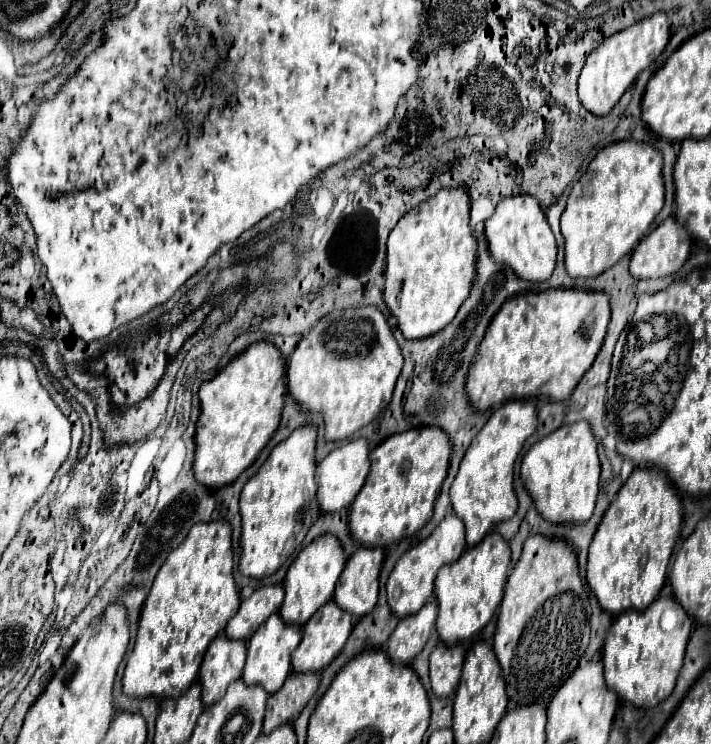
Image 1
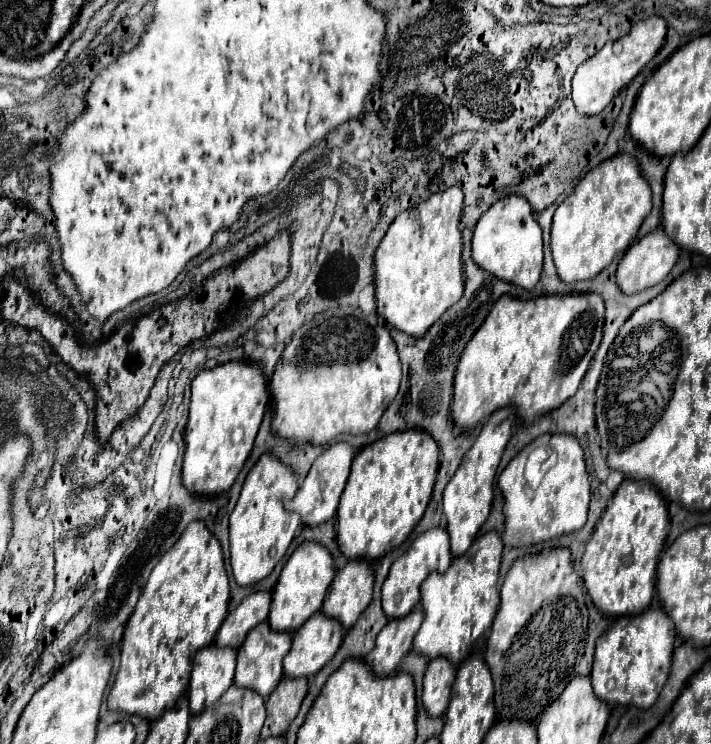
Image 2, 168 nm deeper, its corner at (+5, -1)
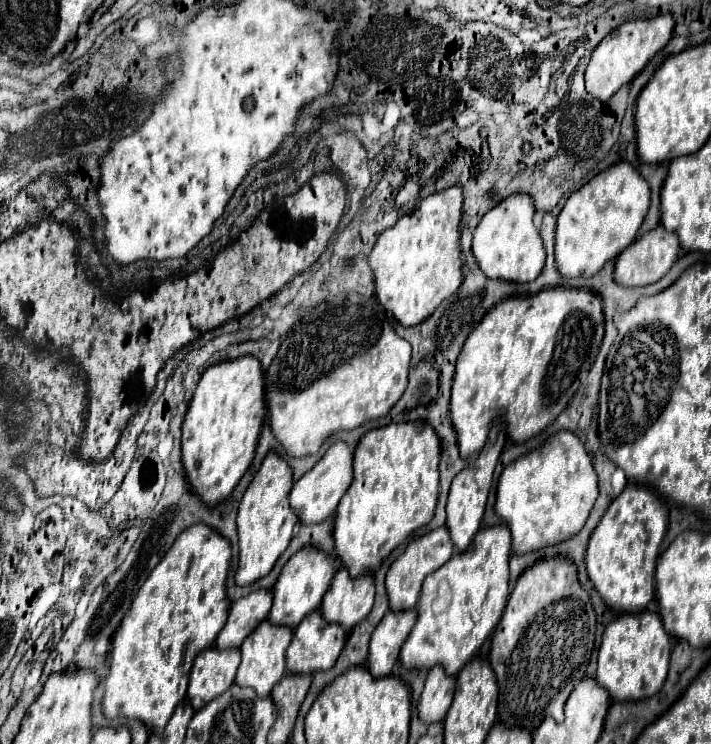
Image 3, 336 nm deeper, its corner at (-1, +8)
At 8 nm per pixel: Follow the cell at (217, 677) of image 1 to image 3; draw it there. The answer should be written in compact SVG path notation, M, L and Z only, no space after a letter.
M216 647L200 651L196 657L196 665L190 671L188 683L188 701L194 711L202 709L210 699L216 699L234 683L234 675L240 663L238 649L218 651Z

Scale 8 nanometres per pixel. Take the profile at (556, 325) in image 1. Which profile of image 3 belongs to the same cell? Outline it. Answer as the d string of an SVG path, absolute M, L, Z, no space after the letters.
M548 287L530 297L506 297L498 303L466 339L452 383L450 417L458 435L460 453L464 459L478 453L490 433L492 419L502 417L508 427L508 437L514 443L524 443L540 435L570 403L580 383L586 379L604 335L602 299L586 289Z

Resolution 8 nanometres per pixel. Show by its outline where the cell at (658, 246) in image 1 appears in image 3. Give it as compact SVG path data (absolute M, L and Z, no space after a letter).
M658 225L656 229L644 233L640 239L636 239L630 247L626 247L618 255L616 265L614 265L614 281L620 283L622 287L642 287L642 285L656 283L670 271L670 267L678 259L678 251L680 251L678 239L674 239L674 235L670 235L670 231L666 231L662 225Z

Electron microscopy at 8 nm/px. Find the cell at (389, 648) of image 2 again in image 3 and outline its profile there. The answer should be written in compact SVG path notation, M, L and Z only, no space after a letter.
M416 609L412 611L388 611L370 639L368 651L368 671L374 677L392 675L394 663L398 661L398 651L408 639L416 623Z

